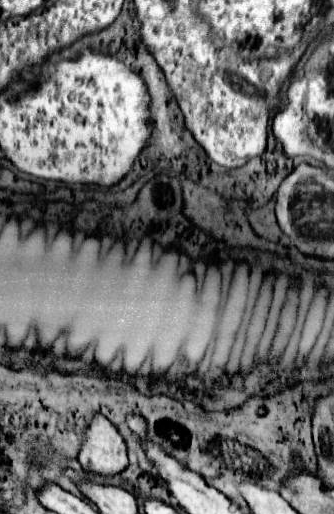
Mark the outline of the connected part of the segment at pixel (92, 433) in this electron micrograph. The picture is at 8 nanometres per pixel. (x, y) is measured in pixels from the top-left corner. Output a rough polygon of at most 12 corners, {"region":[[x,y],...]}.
{"region":[[107,417],[87,421],[77,459],[103,475],[127,467],[125,441]]}

